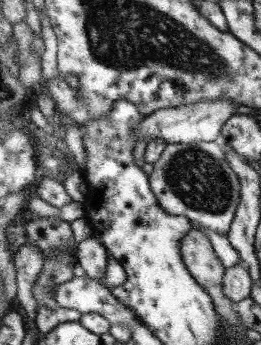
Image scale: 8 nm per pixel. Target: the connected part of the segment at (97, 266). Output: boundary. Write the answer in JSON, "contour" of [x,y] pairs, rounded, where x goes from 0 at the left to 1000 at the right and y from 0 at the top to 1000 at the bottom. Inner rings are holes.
{"contour":[[[364,678],[303,704],[307,783],[341,806],[387,814],[410,797],[421,742],[421,733]]]}

